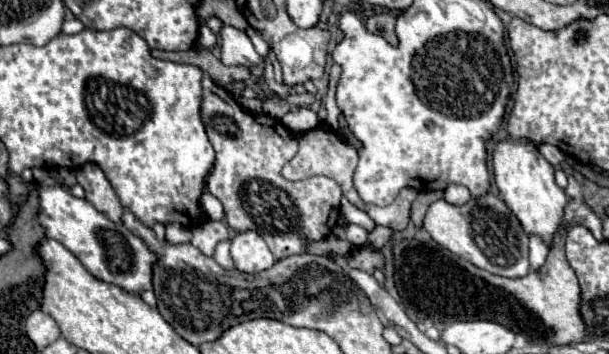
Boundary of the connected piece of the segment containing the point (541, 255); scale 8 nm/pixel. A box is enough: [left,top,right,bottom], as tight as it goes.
[529,235,549,271]

